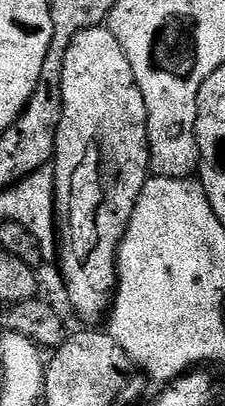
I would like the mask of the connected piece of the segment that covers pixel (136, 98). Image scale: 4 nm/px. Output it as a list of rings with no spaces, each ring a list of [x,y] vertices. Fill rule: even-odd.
[[[104,25],[88,27],[72,38],[62,61],[60,88],[64,108],[56,130],[54,156],[54,214],[58,228],[60,275],[64,278],[69,305],[84,319],[100,319],[103,315],[105,318],[109,310],[118,282],[120,242],[124,240],[138,197],[150,178],[148,110],[118,37],[114,37]],[[100,147],[104,147],[105,155],[100,155]]]

